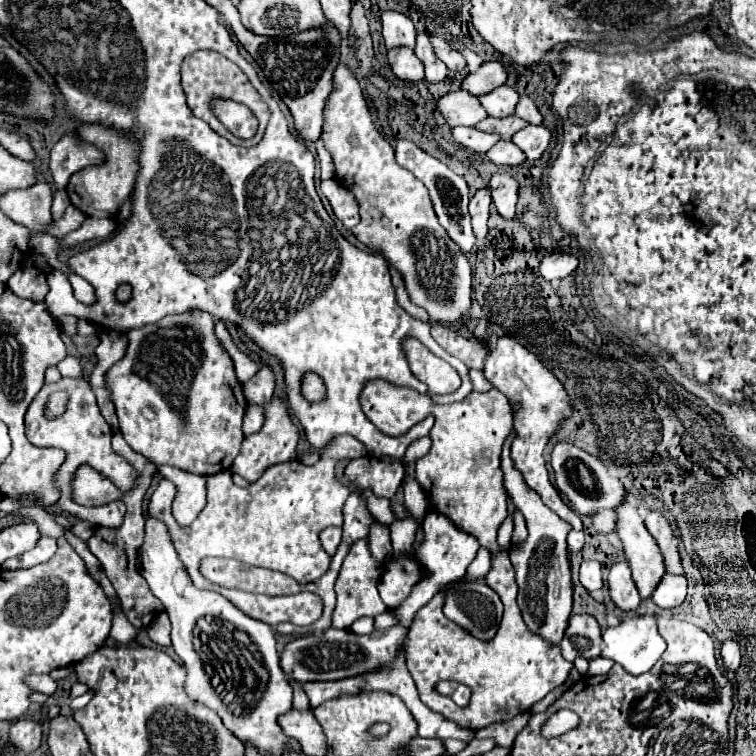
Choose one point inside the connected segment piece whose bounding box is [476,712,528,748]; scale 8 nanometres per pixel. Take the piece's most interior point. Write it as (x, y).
(503, 735)

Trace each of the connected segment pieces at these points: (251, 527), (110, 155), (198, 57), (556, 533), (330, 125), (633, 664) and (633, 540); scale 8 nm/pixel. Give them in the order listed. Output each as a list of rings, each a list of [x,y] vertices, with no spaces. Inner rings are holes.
[[[342,434],[330,446],[322,448],[322,458],[314,466],[298,460],[274,464],[248,488],[236,486],[230,470],[208,476],[208,502],[200,516],[186,528],[178,526],[170,512],[176,494],[174,484],[160,480],[148,502],[148,518],[156,518],[168,526],[178,558],[182,558],[196,588],[214,588],[198,572],[198,564],[206,556],[234,558],[250,566],[280,570],[304,586],[328,570],[330,556],[320,546],[318,534],[328,526],[342,526],[342,508],[352,492],[334,478],[334,464],[344,456],[360,458],[364,454],[366,448],[354,436]]]
[[[98,124],[92,126],[78,126],[76,128],[76,138],[80,142],[98,146],[104,152],[104,162],[102,164],[92,164],[86,166],[78,172],[74,172],[74,176],[70,176],[68,182],[68,196],[70,202],[82,210],[86,216],[118,216],[120,206],[130,198],[132,194],[132,184],[136,178],[136,170],[138,170],[138,154],[136,154],[136,144],[124,140],[118,132],[114,132],[112,128],[104,128]]]
[[[200,50],[200,52],[194,52],[194,54],[186,56],[186,60],[182,62],[180,74],[182,74],[182,88],[184,88],[184,94],[186,94],[188,106],[194,108],[194,114],[196,114],[198,118],[202,118],[204,122],[208,122],[220,136],[228,138],[228,140],[234,142],[234,144],[240,144],[240,142],[242,142],[240,138],[232,136],[232,134],[218,122],[218,118],[214,118],[214,114],[210,112],[210,108],[208,108],[208,98],[214,96],[214,94],[216,94],[216,96],[230,98],[230,100],[236,100],[236,102],[240,102],[240,104],[246,104],[246,106],[254,112],[254,116],[258,118],[258,122],[260,122],[258,132],[256,132],[256,138],[258,138],[258,140],[262,138],[262,132],[264,132],[264,128],[266,128],[266,124],[268,124],[268,118],[270,118],[268,106],[266,106],[264,100],[258,96],[258,92],[252,88],[252,84],[248,82],[246,74],[244,74],[234,62],[226,60],[226,58],[224,58],[222,54],[218,54],[218,52]]]
[[[510,434],[502,446],[502,472],[504,472],[504,488],[514,502],[514,506],[524,514],[526,526],[528,526],[528,538],[516,546],[510,552],[512,566],[518,574],[518,606],[522,610],[524,622],[530,630],[536,630],[546,640],[558,644],[562,640],[562,634],[566,630],[568,618],[572,614],[572,596],[574,596],[574,584],[572,584],[572,570],[570,570],[570,558],[568,558],[568,544],[566,536],[570,532],[570,524],[566,524],[562,518],[558,518],[544,502],[542,498],[524,484],[522,474],[514,468],[510,460],[510,442],[514,434]]]
[[[340,62],[334,70],[334,88],[332,94],[326,100],[324,108],[324,124],[320,140],[324,142],[324,148],[330,152],[336,168],[336,180],[348,188],[358,200],[360,206],[360,222],[352,228],[352,234],[372,250],[372,254],[384,256],[398,272],[402,274],[402,280],[406,284],[408,296],[414,304],[422,306],[434,322],[454,322],[458,324],[464,316],[468,316],[468,310],[472,306],[470,294],[472,294],[472,266],[468,262],[468,256],[458,250],[458,244],[446,236],[446,230],[438,224],[436,212],[432,208],[430,196],[426,186],[412,176],[406,168],[398,166],[394,148],[384,138],[380,128],[374,124],[372,112],[368,108],[368,102],[364,98],[364,92],[350,72],[350,68]]]
[[[638,616],[638,618],[626,618],[624,622],[620,622],[614,628],[608,628],[602,634],[604,640],[604,648],[602,648],[602,656],[614,660],[616,664],[620,664],[626,672],[638,676],[648,672],[658,658],[664,654],[666,650],[666,642],[662,640],[658,628],[656,628],[656,620],[652,616]]]
[[[624,500],[624,502],[616,508],[616,516],[618,516],[616,534],[618,534],[620,540],[622,540],[622,548],[624,548],[624,554],[626,554],[626,562],[630,564],[634,584],[636,584],[636,588],[638,588],[638,592],[640,592],[642,598],[650,598],[650,594],[654,592],[654,588],[656,588],[656,584],[660,582],[662,574],[666,572],[666,570],[664,570],[664,560],[662,560],[660,548],[658,548],[658,544],[654,542],[654,538],[650,536],[650,532],[646,530],[644,520],[642,520],[642,516],[638,514],[638,508],[636,508],[634,504],[630,504],[628,500]]]

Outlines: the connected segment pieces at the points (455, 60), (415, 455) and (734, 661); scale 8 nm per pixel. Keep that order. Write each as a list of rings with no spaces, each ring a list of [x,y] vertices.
[[[435,49],[435,54],[446,64],[447,68],[451,71],[461,71],[462,68],[464,68],[464,64],[466,64],[464,56],[455,49]]]
[[[428,436],[422,438],[422,440],[418,440],[418,442],[414,442],[414,444],[408,448],[406,456],[404,456],[404,466],[410,466],[410,464],[414,464],[418,458],[426,456],[426,454],[430,452],[430,446],[432,446],[432,440],[430,440]]]
[[[724,642],[720,648],[720,654],[722,654],[724,668],[728,672],[734,672],[740,666],[740,648],[736,642]]]

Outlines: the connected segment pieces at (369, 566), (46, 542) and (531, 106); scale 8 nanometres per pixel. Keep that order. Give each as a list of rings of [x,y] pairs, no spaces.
[[[367,538],[357,541],[350,548],[350,552],[348,552],[344,564],[342,564],[340,576],[336,580],[336,586],[334,586],[334,592],[336,592],[338,600],[336,600],[336,608],[332,612],[333,628],[346,629],[346,626],[350,626],[356,618],[363,616],[374,618],[388,610],[377,590],[377,583],[382,572],[383,566],[376,562],[370,554]]]
[[[42,536],[38,546],[30,552],[26,552],[24,556],[20,558],[10,558],[4,562],[4,570],[18,570],[18,568],[32,568],[36,564],[42,564],[46,560],[50,560],[56,552],[56,540],[54,538],[48,538],[48,536]]]
[[[520,96],[518,108],[516,108],[516,116],[520,116],[522,120],[526,120],[530,124],[542,124],[542,116],[540,116],[536,104],[528,96]]]

